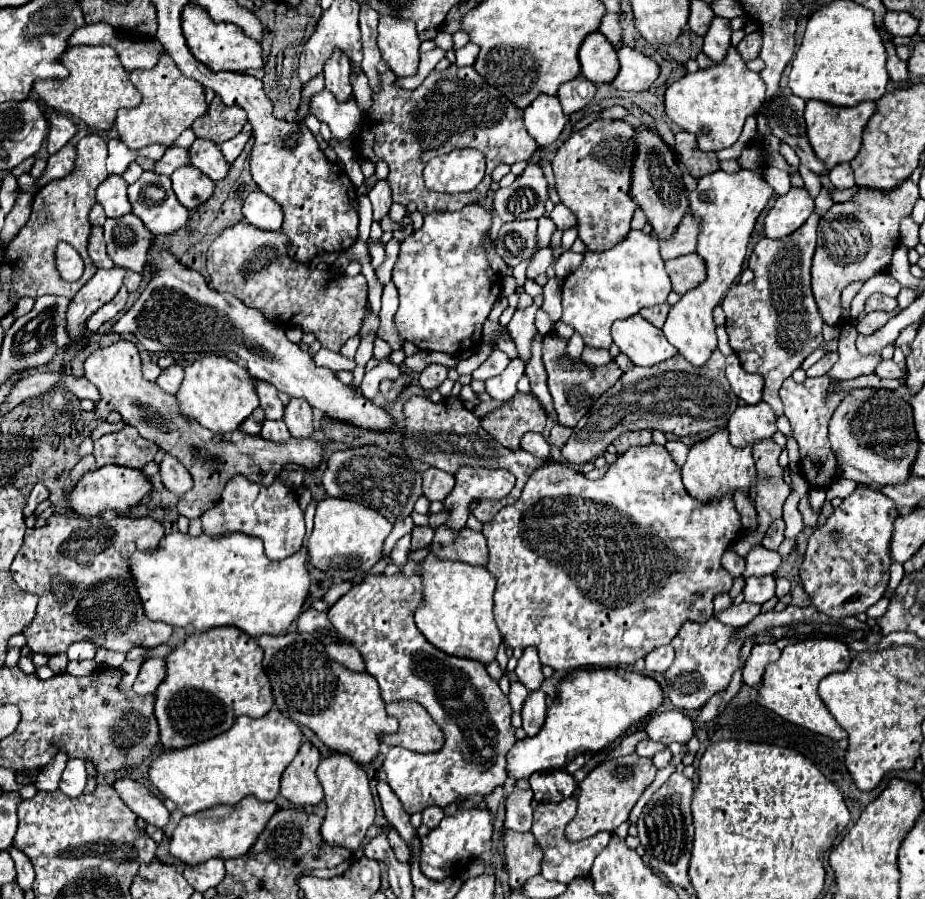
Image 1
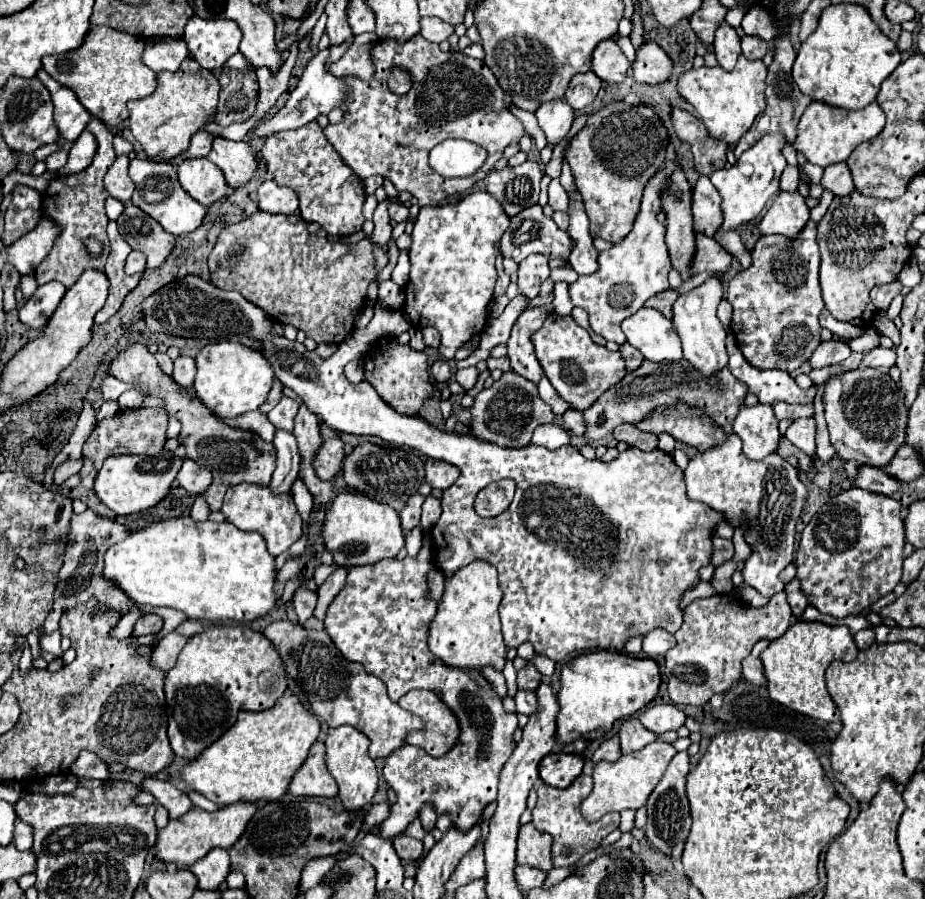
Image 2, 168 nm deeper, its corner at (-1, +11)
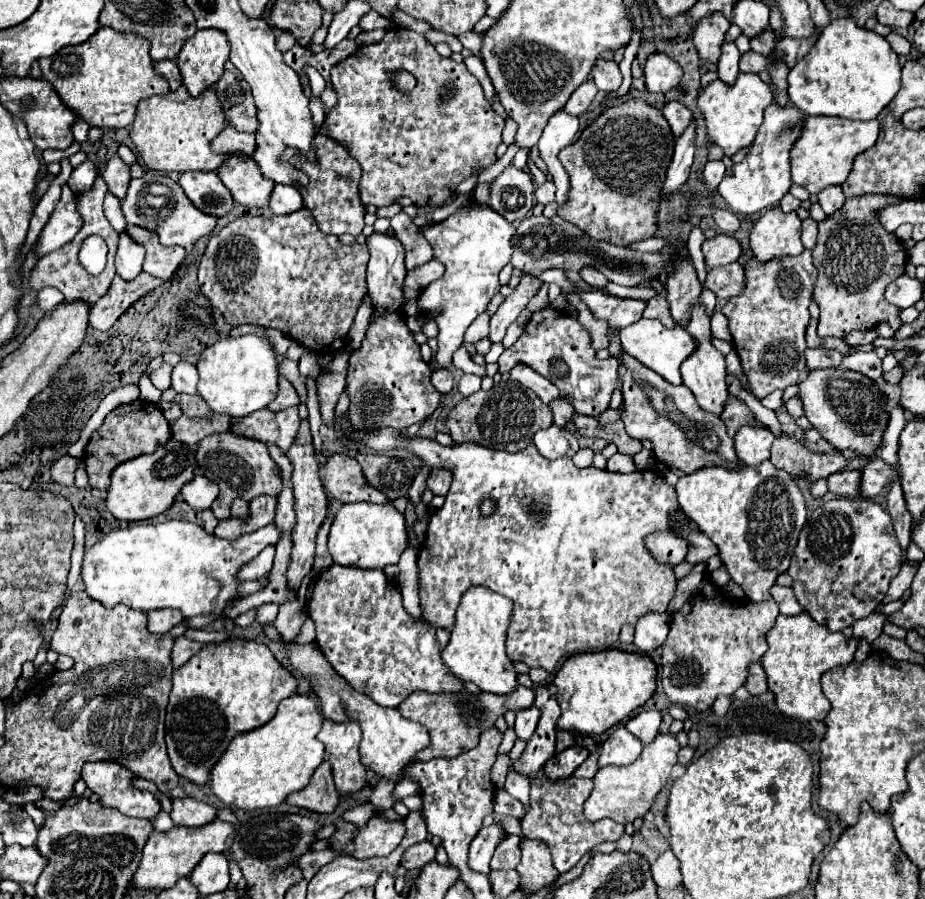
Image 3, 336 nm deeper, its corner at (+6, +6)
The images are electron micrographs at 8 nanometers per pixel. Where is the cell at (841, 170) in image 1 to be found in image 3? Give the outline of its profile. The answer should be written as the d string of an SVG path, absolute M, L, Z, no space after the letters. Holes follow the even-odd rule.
M831 186L831 188L823 188L823 192L817 194L821 208L825 210L825 214L833 214L835 210L839 210L845 202L845 196L841 192L841 186Z

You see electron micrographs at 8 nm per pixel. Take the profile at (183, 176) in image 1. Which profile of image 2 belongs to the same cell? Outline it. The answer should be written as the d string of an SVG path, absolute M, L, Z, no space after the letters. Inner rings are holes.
M184 159L178 165L180 185L188 195L192 195L204 207L224 199L230 191L224 173L208 159Z

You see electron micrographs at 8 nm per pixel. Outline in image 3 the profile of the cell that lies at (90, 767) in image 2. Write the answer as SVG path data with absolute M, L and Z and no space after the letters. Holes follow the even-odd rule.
M87 762L81 778L101 798L103 806L117 808L125 816L153 820L161 810L157 798L151 792L135 790L131 786L133 774L115 762Z

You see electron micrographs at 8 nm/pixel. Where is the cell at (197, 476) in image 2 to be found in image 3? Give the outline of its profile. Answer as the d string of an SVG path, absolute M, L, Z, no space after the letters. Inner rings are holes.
M201 474L193 476L193 480L181 488L183 500L195 510L207 510L211 502L217 498L217 494L219 494L219 488Z

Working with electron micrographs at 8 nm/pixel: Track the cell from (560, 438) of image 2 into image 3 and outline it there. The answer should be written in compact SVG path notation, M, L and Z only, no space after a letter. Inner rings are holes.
M551 426L545 430L535 432L533 436L533 444L539 450L541 456L545 456L547 460L557 460L563 456L573 456L579 450L579 442L577 438L559 426Z

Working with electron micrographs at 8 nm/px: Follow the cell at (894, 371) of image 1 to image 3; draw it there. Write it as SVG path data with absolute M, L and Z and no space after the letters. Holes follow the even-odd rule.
M873 350L871 352L851 352L849 356L843 358L843 368L861 372L863 376L867 376L871 380L877 380L883 374L881 358Z

